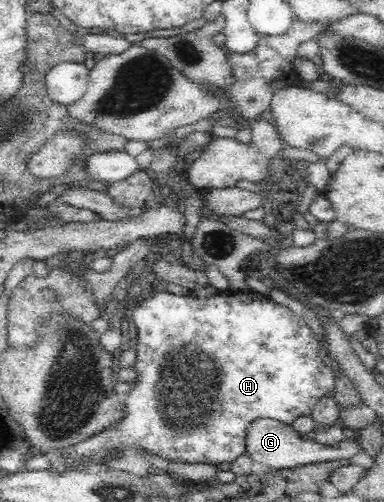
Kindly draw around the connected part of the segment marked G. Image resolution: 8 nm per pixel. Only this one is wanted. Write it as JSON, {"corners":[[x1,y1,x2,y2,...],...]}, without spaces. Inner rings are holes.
{"corners":[[262,418,254,421,248,427,245,440,247,447,245,453,256,463,262,463,273,470,296,468,300,465,308,465,308,463,334,461,334,459,339,458,347,460,363,449,359,438,344,438,339,444,332,447,322,445,313,439,312,436,303,438,294,429,291,429,290,425,271,418]]}

